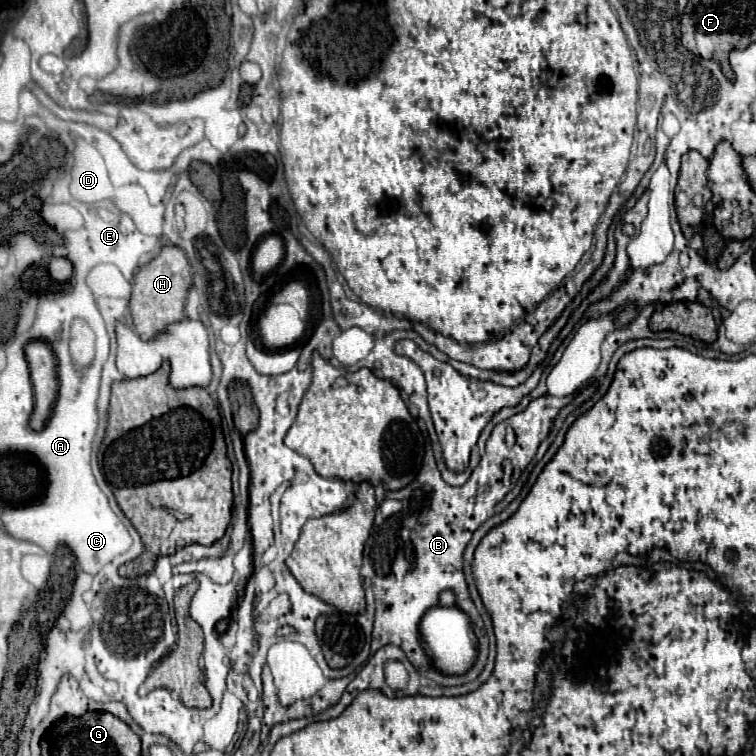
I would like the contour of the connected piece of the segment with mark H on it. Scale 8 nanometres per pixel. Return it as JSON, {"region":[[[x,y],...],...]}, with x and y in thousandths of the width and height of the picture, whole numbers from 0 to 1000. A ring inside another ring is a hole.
{"region":[[[216,325],[205,344],[184,354],[176,370],[173,418],[179,437],[189,450],[200,450],[216,442],[224,429],[245,421],[245,397],[250,378],[253,378],[253,357],[245,333],[237,325]]]}

